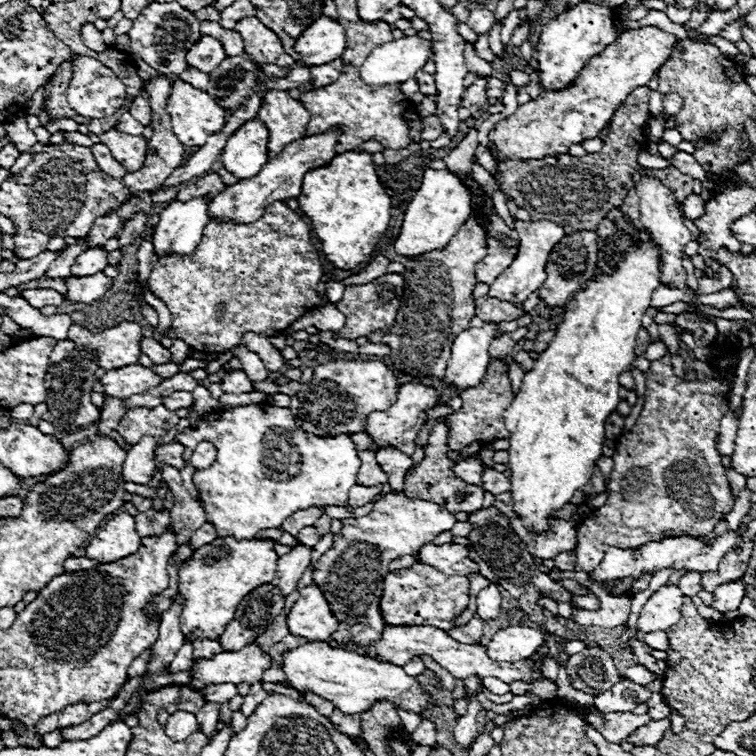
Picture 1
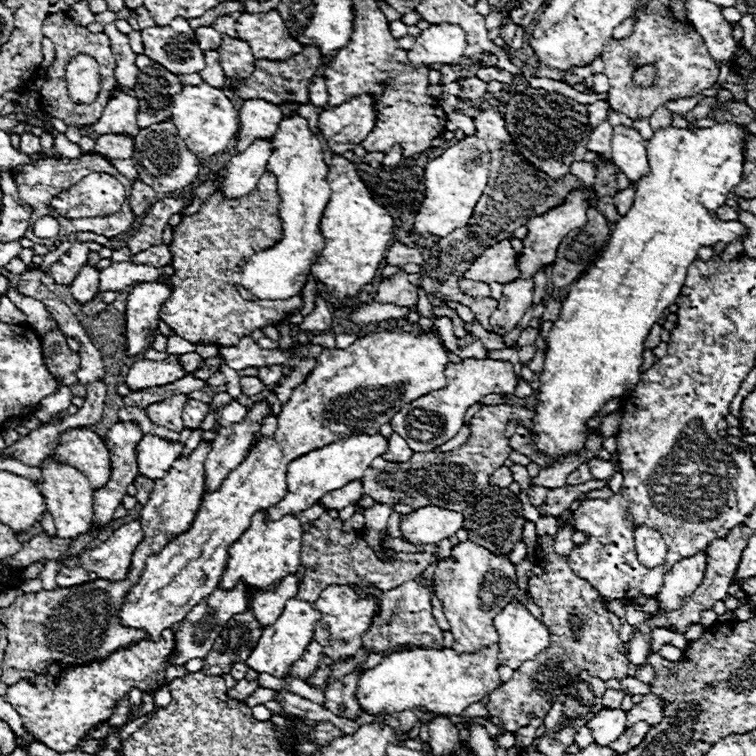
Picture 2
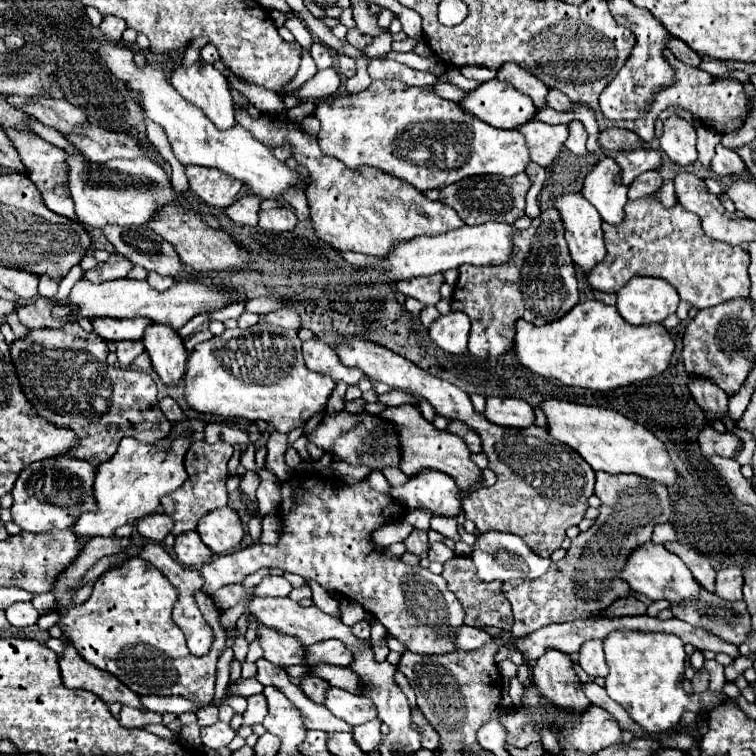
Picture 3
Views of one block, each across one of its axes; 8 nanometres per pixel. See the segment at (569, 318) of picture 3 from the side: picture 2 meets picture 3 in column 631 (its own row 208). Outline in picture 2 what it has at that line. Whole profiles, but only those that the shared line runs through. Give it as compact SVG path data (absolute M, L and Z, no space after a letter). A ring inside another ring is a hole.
M338 156L338 166L328 166L328 168L330 168L328 170L328 184L330 184L332 194L330 194L330 200L328 200L328 204L324 208L322 218L320 218L320 234L324 236L324 250L320 252L316 262L312 264L312 274L322 284L332 288L332 292L338 298L356 296L362 290L362 286L370 284L372 278L378 274L378 268L380 268L380 264L384 260L384 252L392 244L394 220L392 220L392 216L388 214L386 208L382 208L380 204L376 204L372 200L370 190L360 180L358 170L356 170L356 166L350 160L346 160L344 156Z

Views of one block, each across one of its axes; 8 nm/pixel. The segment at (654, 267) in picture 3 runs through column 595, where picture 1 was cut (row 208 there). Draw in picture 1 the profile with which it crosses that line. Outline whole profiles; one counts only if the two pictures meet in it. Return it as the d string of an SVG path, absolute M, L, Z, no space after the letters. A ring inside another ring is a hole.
M272 204L272 208L268 208L264 216L252 224L238 226L210 220L192 256L168 256L164 260L152 260L148 286L152 294L168 306L172 326L180 340L206 354L222 354L236 346L246 332L266 338L280 336L292 322L302 318L314 306L322 304L322 298L316 294L320 276L322 264L312 244L308 226L286 204Z

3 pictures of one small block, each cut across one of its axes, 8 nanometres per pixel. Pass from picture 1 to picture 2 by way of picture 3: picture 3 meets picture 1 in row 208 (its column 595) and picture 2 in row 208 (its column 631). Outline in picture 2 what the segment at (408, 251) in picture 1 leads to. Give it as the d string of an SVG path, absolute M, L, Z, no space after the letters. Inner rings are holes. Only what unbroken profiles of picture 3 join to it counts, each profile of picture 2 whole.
M468 136L466 140L446 148L438 158L430 160L424 170L426 198L414 218L414 232L448 236L452 230L468 224L478 198L482 196L490 172L490 152L484 140Z

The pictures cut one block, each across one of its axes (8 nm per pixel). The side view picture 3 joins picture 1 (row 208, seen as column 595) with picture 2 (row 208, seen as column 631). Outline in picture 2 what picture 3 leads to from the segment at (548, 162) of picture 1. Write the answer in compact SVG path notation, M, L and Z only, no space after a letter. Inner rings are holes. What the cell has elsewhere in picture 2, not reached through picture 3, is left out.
M482 110L476 118L476 136L482 138L490 150L490 180L488 186L484 188L484 194L480 196L480 200L476 202L474 214L468 220L468 224L456 232L452 232L450 236L440 238L432 248L422 248L422 256L424 262L420 264L422 268L422 280L420 280L420 288L440 300L452 300L452 302L460 302L464 306L468 306L474 314L476 320L484 326L490 328L490 314L496 310L498 302L488 302L488 300L476 300L464 292L460 292L458 282L464 278L464 272L468 268L468 264L480 256L480 252L484 252L484 248L500 242L500 240L508 240L512 238L514 230L524 226L530 218L534 216L542 216L548 210L564 204L566 196L572 190L580 190L586 204L590 206L590 190L572 174L562 176L562 178L550 178L544 172L540 172L538 168L534 168L532 164L528 164L528 160L522 160L522 156L516 152L512 138L506 130L504 118L502 114L496 114L492 110Z

